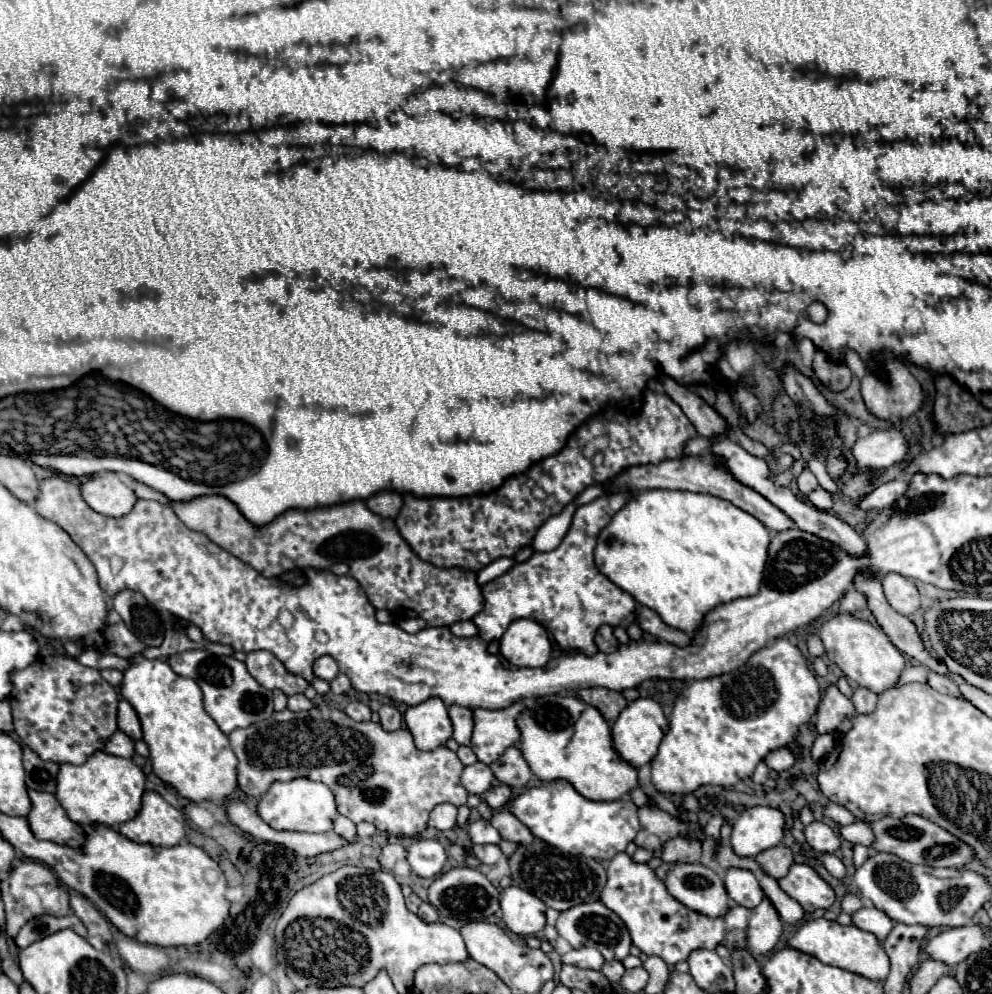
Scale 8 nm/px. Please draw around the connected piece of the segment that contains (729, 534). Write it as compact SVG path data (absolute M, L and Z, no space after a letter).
M642 490L600 532L594 562L604 576L624 588L638 604L654 610L664 624L692 634L692 628L700 624L700 616L708 608L758 592L768 558L768 544L770 536L766 526L724 498L684 490Z

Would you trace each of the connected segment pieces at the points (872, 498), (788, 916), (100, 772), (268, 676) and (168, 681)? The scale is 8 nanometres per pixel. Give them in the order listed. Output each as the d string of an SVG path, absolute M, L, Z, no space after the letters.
M908 480L884 482L884 484L876 486L876 488L860 502L860 508L862 508L862 510L874 510L874 508L894 506L894 504L904 496L906 490L908 490Z
M760 874L758 880L760 880L760 888L764 890L766 898L772 902L784 924L796 924L802 920L804 910L800 908L800 904L796 904L796 900L792 900L784 890L778 888L778 882L774 878L770 878L768 874Z
M102 750L94 752L82 766L60 764L56 776L56 798L66 810L68 818L76 824L106 824L120 826L126 820L132 820L140 810L142 794L146 790L144 772L130 760L106 754Z
M264 650L250 652L246 658L246 666L248 666L248 672L260 684L264 684L264 688L270 688L270 690L280 688L286 696L300 694L308 686L304 678L292 676L290 672L286 672L286 668L270 652L264 652Z
M142 654L128 658L128 668L122 672L120 694L132 704L140 716L144 742L150 748L154 774L172 784L184 798L190 800L230 800L236 784L236 756L228 736L216 728L216 722L204 712L200 688L194 680L172 672L168 662L158 658L148 660Z

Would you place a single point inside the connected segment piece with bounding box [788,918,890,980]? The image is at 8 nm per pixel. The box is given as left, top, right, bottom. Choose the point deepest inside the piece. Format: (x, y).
(846, 947)

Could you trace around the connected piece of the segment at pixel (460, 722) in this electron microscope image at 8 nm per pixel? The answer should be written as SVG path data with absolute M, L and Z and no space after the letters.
M448 706L448 714L450 714L450 720L452 720L452 728L454 728L452 738L458 744L470 746L472 728L474 728L472 710L470 708L464 708L464 706Z

